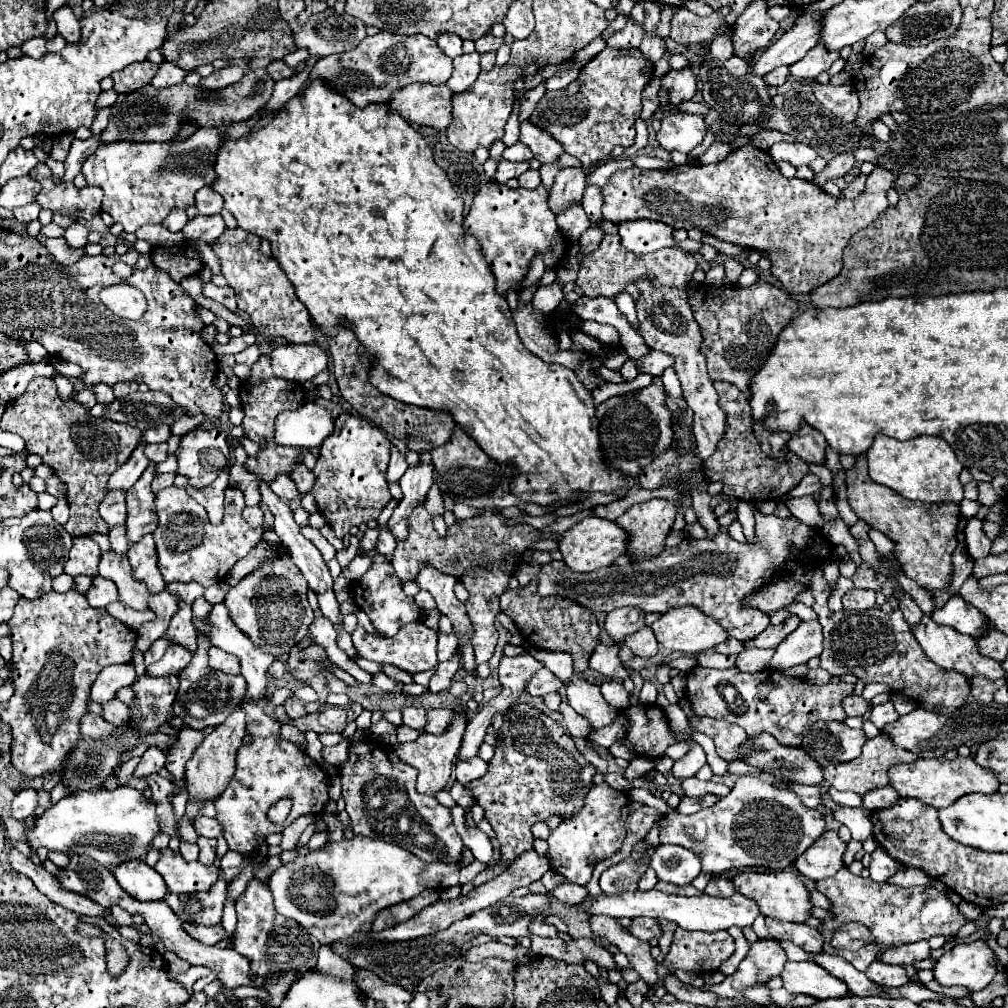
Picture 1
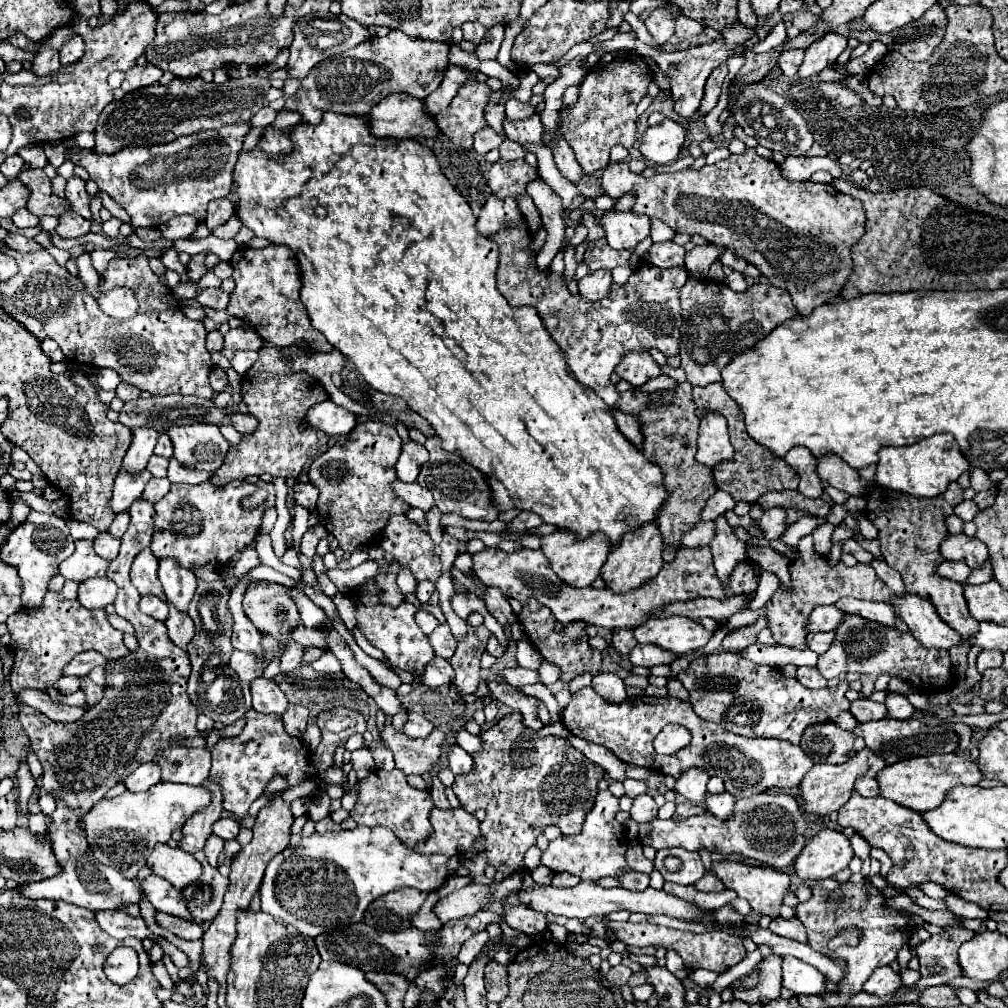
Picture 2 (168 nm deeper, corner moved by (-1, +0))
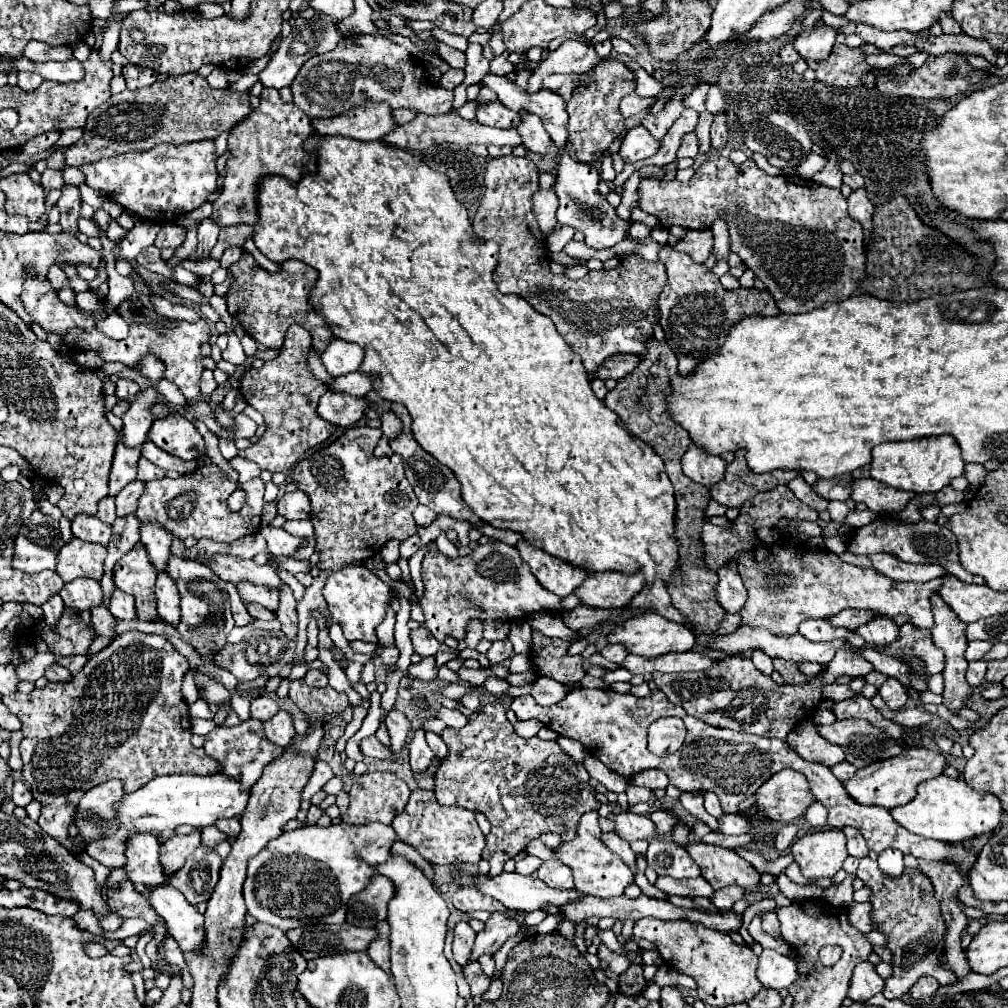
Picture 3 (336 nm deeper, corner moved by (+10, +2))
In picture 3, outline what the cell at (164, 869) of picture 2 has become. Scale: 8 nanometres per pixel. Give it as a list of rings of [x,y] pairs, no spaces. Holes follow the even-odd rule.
[[[139,833],[139,835],[133,835],[125,841],[125,857],[127,857],[127,863],[123,865],[125,873],[127,873],[127,879],[131,883],[143,883],[147,887],[157,887],[157,885],[163,885],[167,883],[167,875],[163,873],[163,867],[161,867],[161,861],[159,861],[159,841],[155,835],[151,833]]]

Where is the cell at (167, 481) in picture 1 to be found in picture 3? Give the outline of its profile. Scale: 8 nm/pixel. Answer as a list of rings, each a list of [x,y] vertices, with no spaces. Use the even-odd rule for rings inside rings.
[[[133,481],[129,483],[117,497],[115,497],[115,505],[117,505],[117,517],[125,517],[125,515],[133,515],[137,511],[137,499],[141,497],[143,491],[141,481]]]

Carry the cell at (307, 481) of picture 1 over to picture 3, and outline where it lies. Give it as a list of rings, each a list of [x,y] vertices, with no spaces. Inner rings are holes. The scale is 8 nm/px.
[[[303,491],[283,493],[277,499],[279,515],[285,519],[309,519],[309,497]]]

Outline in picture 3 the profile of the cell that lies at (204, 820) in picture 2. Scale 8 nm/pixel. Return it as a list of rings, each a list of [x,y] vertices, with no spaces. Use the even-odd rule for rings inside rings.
[[[199,833],[171,837],[165,843],[161,843],[161,865],[165,869],[165,875],[177,873],[199,843],[201,843]]]

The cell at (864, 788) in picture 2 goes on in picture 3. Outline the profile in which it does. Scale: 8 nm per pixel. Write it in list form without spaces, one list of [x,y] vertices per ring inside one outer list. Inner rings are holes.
[[[841,761],[841,763],[837,763],[837,765],[831,767],[831,773],[833,773],[839,781],[845,781],[845,779],[851,779],[851,777],[855,775],[855,767],[853,767],[851,763]]]

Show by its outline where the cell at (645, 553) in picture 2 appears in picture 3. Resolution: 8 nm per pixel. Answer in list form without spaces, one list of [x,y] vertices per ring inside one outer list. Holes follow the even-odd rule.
[[[641,573],[637,575],[587,575],[581,587],[577,587],[575,595],[587,607],[595,609],[623,609],[629,601],[643,589],[645,579]]]

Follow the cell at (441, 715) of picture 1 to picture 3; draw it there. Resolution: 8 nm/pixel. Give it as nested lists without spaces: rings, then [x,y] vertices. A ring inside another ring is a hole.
[[[389,711],[385,717],[385,727],[391,735],[391,747],[393,751],[399,751],[403,745],[405,745],[405,739],[411,731],[411,723],[405,719],[405,715],[401,711]]]

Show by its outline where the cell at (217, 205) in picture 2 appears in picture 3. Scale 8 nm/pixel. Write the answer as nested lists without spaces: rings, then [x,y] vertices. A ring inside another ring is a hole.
[[[203,219],[203,221],[199,223],[199,227],[197,227],[197,231],[199,231],[199,245],[197,245],[197,249],[189,255],[189,259],[193,259],[193,261],[197,261],[197,259],[207,259],[209,253],[211,253],[211,249],[215,247],[217,235],[219,235],[217,225],[209,223],[209,219]]]

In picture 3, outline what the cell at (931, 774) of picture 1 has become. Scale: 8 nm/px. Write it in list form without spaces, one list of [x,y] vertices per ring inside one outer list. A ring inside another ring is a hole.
[[[909,747],[909,751],[905,751],[897,757],[877,761],[873,765],[857,769],[851,779],[843,781],[843,785],[845,785],[845,791],[861,805],[879,805],[885,809],[893,809],[893,807],[909,803],[909,799],[913,799],[917,795],[917,785],[921,781],[941,775],[945,763],[947,763],[947,759],[941,753],[921,749],[921,747]]]

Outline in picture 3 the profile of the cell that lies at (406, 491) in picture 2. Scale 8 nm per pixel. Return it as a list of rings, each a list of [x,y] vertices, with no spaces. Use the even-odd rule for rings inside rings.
[[[417,505],[417,509],[413,511],[413,517],[417,521],[417,527],[429,527],[437,519],[437,513],[423,507],[423,505]]]

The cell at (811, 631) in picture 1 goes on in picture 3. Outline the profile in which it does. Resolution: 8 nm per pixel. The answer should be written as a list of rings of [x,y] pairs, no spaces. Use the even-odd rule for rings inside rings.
[[[809,619],[801,623],[799,633],[809,641],[833,641],[833,639],[847,639],[851,635],[845,627],[835,627],[829,623],[829,619]]]

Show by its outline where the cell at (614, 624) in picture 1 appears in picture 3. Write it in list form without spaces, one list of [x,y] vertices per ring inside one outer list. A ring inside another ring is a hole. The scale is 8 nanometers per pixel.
[[[605,645],[603,651],[601,651],[601,655],[603,655],[605,659],[615,661],[617,665],[621,665],[623,659],[627,657],[627,651],[625,651],[625,647],[621,647],[621,645]]]

